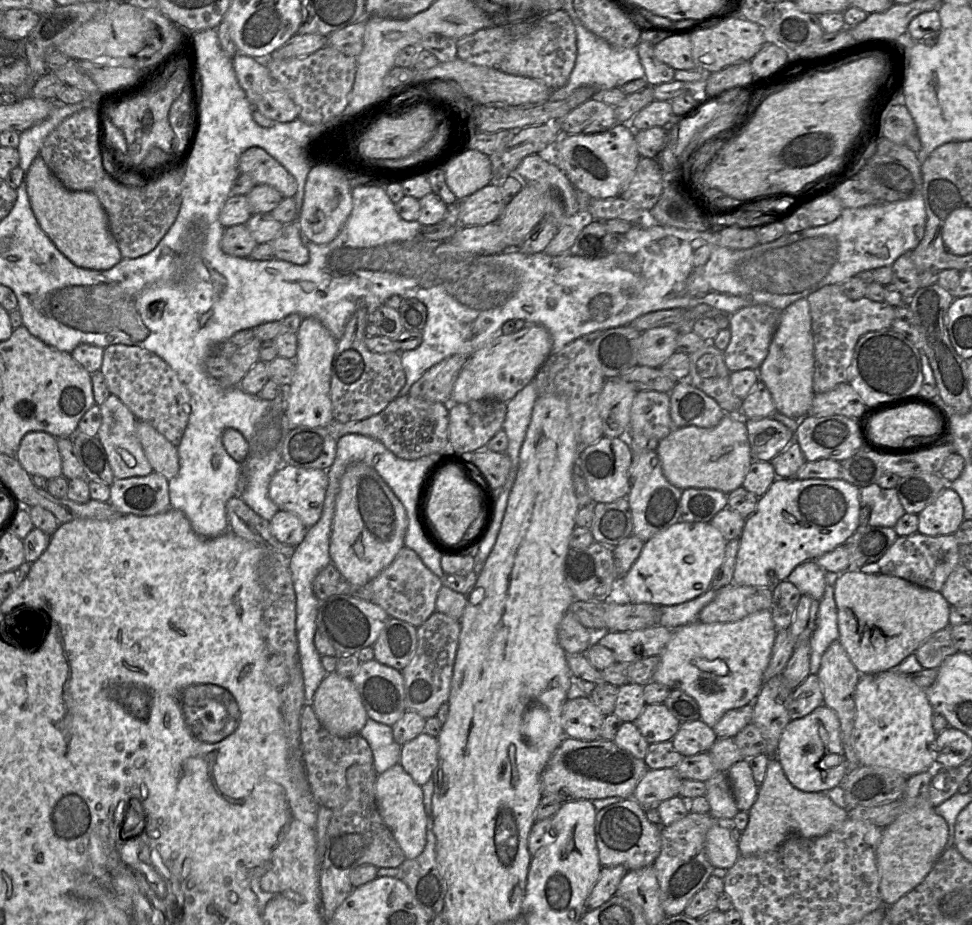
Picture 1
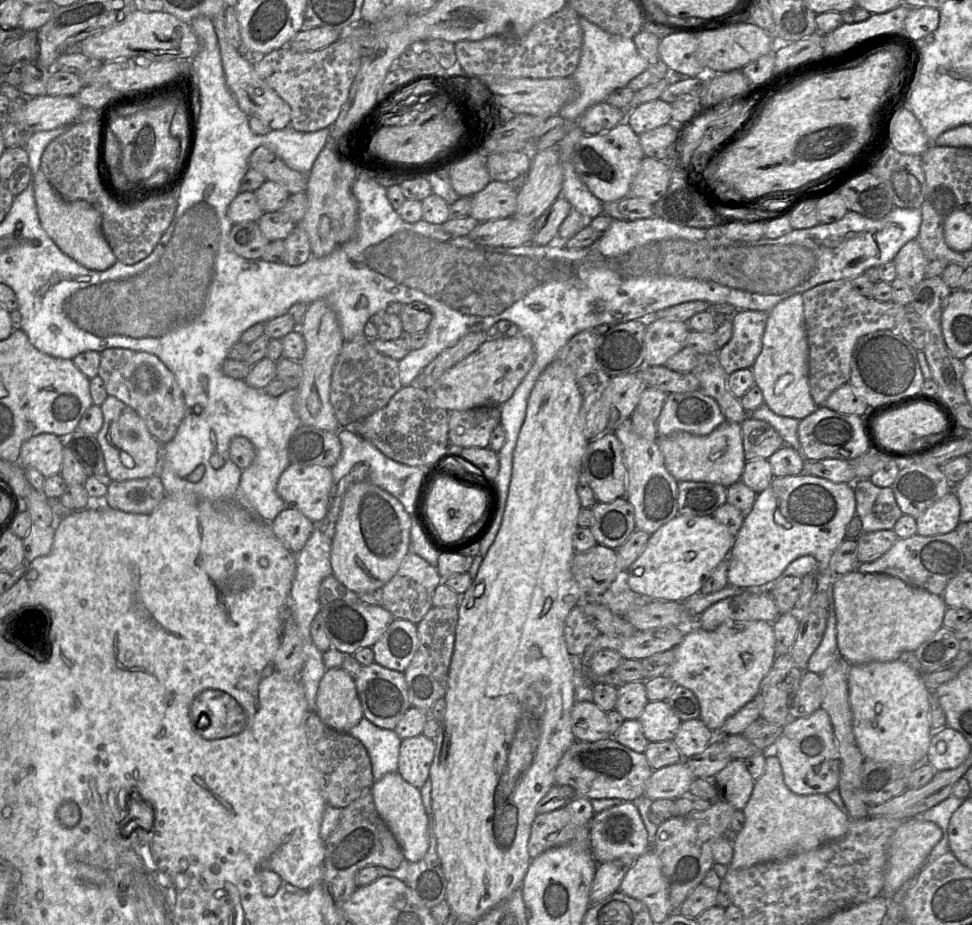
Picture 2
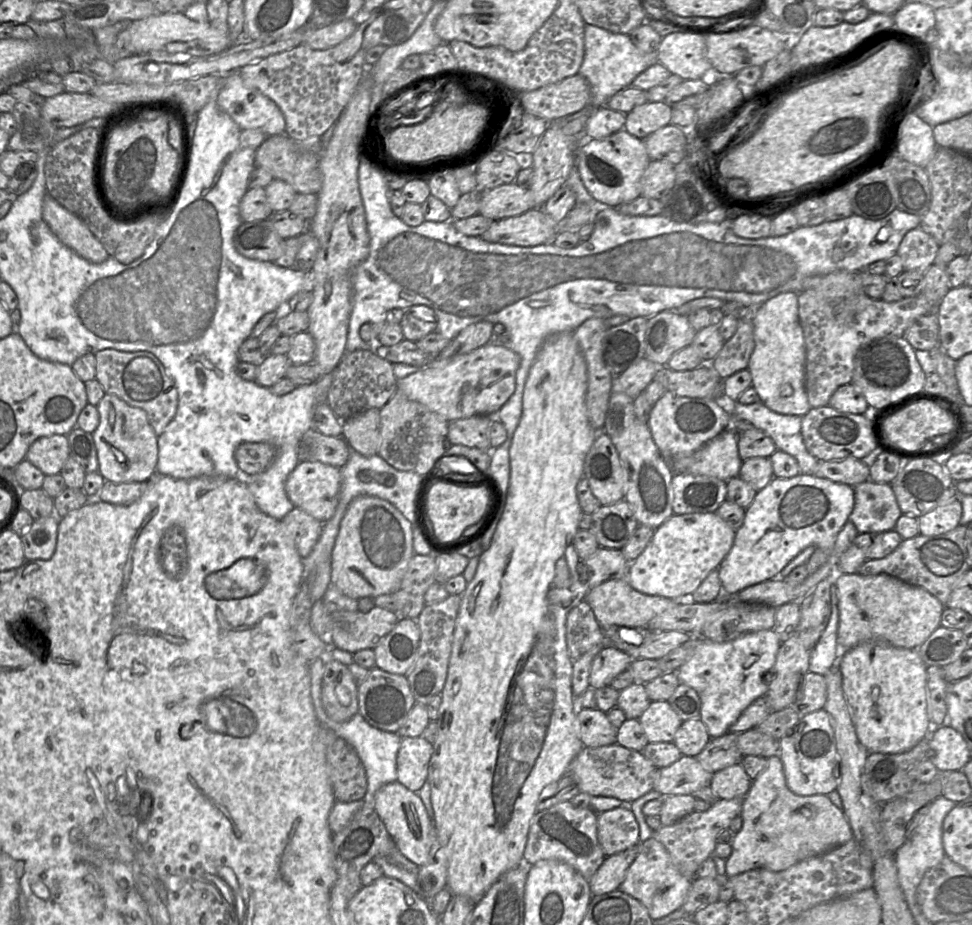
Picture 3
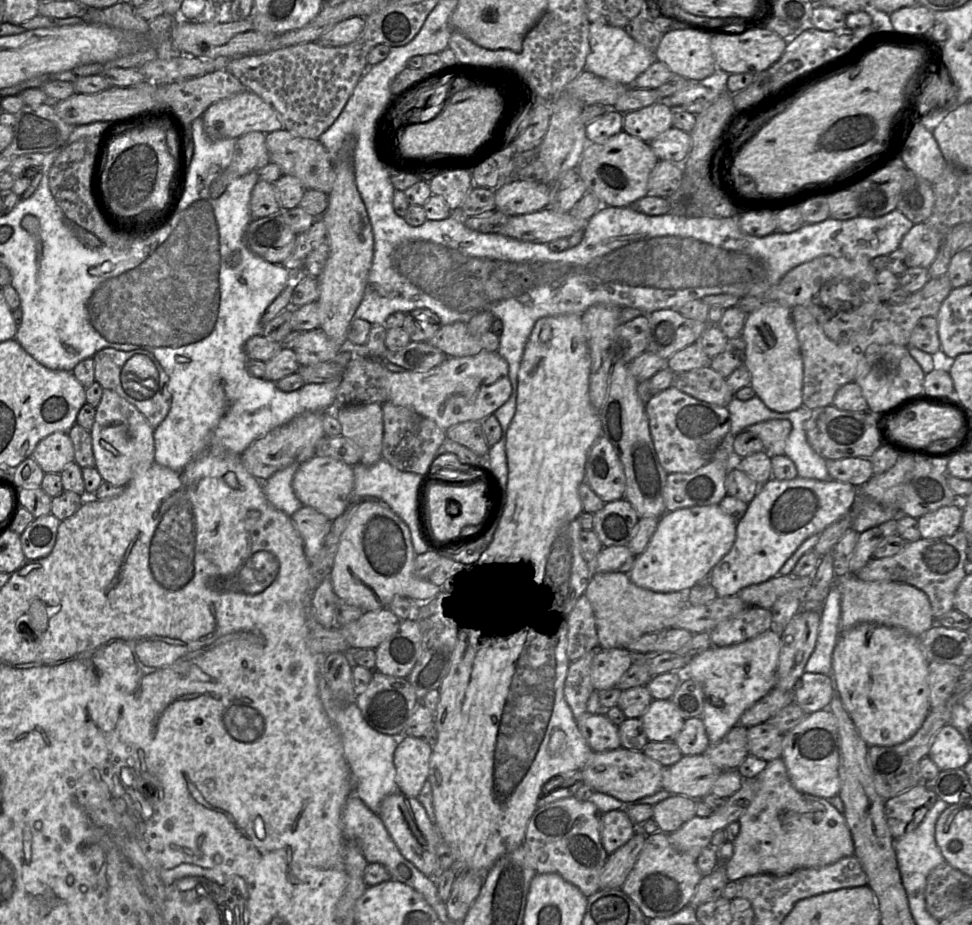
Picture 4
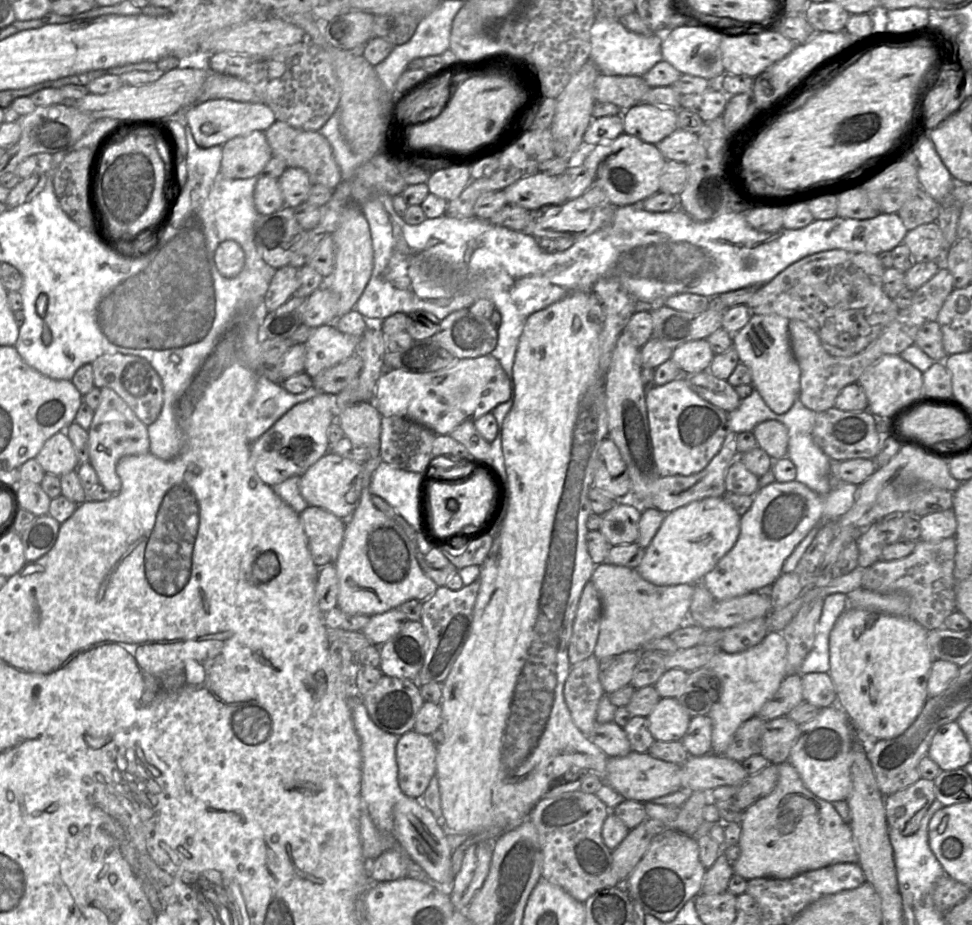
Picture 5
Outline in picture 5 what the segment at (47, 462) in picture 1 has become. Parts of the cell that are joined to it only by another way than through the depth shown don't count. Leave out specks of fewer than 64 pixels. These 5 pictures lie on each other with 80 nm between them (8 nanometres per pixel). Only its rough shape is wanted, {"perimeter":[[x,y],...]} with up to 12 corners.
{"perimeter":[[65,432],[50,437],[35,459],[47,474],[77,470]]}

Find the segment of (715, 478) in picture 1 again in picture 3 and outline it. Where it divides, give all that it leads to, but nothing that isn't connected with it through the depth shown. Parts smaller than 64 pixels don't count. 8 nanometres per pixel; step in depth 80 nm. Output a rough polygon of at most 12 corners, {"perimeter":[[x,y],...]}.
{"perimeter":[[729,427],[673,473],[727,482],[739,476],[738,433]]}

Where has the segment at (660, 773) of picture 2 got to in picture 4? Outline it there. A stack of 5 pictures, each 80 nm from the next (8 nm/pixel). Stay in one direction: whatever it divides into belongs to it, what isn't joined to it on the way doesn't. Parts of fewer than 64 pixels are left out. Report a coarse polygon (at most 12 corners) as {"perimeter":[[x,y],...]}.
{"perimeter":[[705,755],[665,767],[662,789],[701,800],[722,770]]}

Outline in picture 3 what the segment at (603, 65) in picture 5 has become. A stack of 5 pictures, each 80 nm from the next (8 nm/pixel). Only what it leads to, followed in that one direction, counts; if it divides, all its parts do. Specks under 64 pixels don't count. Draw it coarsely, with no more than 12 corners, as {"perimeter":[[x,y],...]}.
{"perimeter":[[585,24],[578,74],[605,106],[649,67],[628,34]]}

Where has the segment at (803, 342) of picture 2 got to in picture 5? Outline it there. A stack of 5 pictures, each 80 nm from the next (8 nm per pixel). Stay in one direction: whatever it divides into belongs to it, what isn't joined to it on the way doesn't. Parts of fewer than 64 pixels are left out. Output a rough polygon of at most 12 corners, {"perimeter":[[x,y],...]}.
{"perimeter":[[753,314],[732,335],[751,385],[776,414],[798,399],[789,321]]}

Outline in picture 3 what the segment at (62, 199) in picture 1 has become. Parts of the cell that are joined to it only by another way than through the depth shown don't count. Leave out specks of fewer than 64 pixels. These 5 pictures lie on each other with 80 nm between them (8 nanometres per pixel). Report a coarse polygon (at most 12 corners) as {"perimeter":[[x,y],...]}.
{"perimeter":[[48,193],[42,216],[85,260],[109,257],[85,223]]}

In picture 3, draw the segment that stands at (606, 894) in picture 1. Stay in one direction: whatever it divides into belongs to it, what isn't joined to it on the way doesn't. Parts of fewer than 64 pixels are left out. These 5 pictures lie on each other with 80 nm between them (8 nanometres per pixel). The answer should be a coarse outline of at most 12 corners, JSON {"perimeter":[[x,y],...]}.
{"perimeter":[[640,843],[606,856],[589,882],[592,897],[617,890]]}

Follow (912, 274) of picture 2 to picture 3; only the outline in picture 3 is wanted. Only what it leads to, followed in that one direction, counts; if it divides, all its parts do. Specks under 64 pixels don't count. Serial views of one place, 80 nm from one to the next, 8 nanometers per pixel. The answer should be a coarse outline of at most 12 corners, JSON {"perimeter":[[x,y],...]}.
{"perimeter":[[920,227],[908,231],[897,254],[904,271],[925,271],[940,246]]}

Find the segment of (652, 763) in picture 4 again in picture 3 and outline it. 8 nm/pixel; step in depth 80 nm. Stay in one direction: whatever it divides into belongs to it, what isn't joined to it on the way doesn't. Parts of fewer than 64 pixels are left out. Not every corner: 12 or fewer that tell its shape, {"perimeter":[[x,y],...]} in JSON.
{"perimeter":[[586,747],[568,772],[580,792],[633,802],[653,790],[641,751]]}

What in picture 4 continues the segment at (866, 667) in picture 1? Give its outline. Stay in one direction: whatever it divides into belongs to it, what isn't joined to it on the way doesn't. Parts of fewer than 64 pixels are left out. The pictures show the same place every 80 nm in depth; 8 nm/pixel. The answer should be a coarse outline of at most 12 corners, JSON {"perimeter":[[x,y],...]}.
{"perimeter":[[838,578],[840,633],[870,622],[922,637],[928,596],[895,581]]}

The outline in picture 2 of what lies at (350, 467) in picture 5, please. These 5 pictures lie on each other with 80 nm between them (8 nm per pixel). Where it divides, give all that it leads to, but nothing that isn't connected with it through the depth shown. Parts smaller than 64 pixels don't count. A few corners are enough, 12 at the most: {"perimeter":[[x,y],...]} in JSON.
{"perimeter":[[291,463],[276,491],[312,522],[327,514],[331,468]]}

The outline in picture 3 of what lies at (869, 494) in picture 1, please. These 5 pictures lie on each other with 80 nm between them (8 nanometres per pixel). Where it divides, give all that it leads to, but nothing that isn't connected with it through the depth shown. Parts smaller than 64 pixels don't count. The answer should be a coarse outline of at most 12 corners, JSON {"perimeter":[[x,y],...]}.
{"perimeter":[[889,483],[854,486],[858,533],[895,528],[902,512]]}

